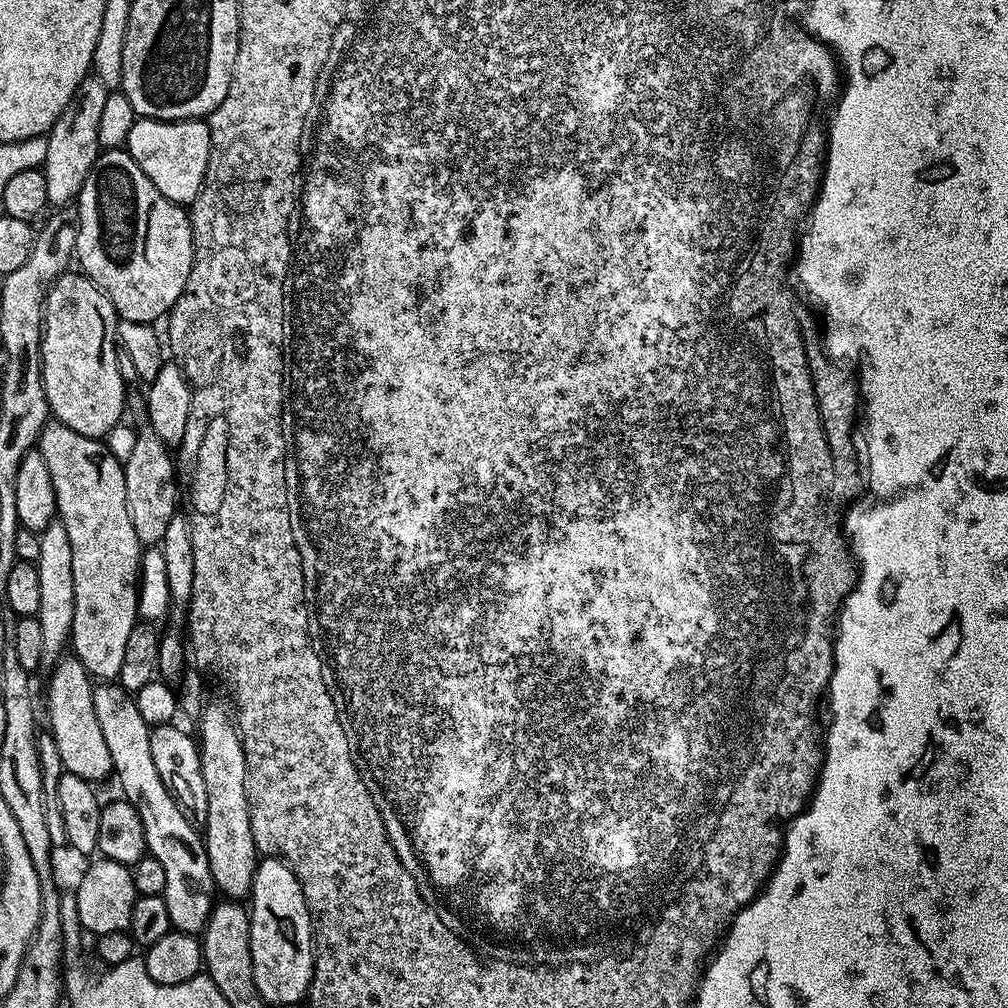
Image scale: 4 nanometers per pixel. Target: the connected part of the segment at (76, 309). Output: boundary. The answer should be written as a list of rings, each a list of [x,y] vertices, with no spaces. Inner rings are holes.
[[[76,270],[65,271],[63,276],[58,277],[44,300],[44,337],[40,343],[40,361],[48,410],[55,423],[70,426],[70,430],[86,438],[100,440],[107,437],[108,432],[114,430],[126,416],[126,383],[115,362],[115,350],[118,347],[117,323],[116,311],[106,294]]]

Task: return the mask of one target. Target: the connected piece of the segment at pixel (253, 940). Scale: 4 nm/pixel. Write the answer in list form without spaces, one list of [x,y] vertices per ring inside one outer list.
[[[264,858],[256,865],[251,900],[250,954],[258,994],[270,1006],[301,1003],[312,984],[314,963],[314,925],[302,886],[283,860]]]

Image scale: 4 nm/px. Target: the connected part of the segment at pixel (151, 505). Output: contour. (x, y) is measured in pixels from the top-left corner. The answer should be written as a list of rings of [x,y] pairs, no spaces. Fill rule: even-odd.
[[[147,419],[142,424],[133,427],[136,438],[133,453],[123,461],[124,477],[126,478],[127,508],[130,510],[134,532],[143,547],[159,545],[160,540],[166,534],[166,528],[170,524],[170,518],[176,513],[176,472],[174,464],[168,454],[169,447],[164,444],[154,431]]]

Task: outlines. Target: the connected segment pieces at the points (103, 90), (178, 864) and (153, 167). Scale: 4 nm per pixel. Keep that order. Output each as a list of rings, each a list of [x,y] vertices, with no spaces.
[[[88,75],[78,86],[71,102],[64,107],[63,114],[46,133],[48,145],[42,171],[46,178],[46,198],[49,205],[68,206],[79,197],[82,186],[102,151],[98,142],[98,121],[102,119],[109,91],[95,75]]]
[[[100,682],[93,687],[92,693],[94,694],[94,711],[98,717],[98,726],[102,726],[102,735],[106,738],[106,747],[110,749],[110,758],[112,759],[112,771],[114,773],[114,780],[120,783],[123,799],[127,800],[129,804],[134,806],[134,810],[138,814],[138,818],[142,822],[142,830],[146,834],[146,846],[148,847],[147,855],[154,857],[158,862],[162,862],[163,872],[166,874],[166,886],[163,892],[163,898],[166,902],[166,910],[170,910],[170,922],[173,929],[178,932],[190,932],[193,934],[203,933],[208,916],[212,912],[212,905],[214,903],[214,897],[212,892],[217,891],[216,883],[212,880],[210,874],[210,858],[208,857],[208,851],[204,845],[204,837],[197,830],[197,827],[189,820],[187,814],[181,808],[175,798],[170,794],[170,790],[166,790],[166,786],[162,782],[162,778],[158,778],[158,769],[154,767],[154,757],[150,755],[150,725],[142,718],[142,714],[138,714],[138,706],[136,705],[133,693],[128,692],[127,689],[120,686],[116,682]]]
[[[138,118],[130,126],[126,150],[160,193],[181,206],[191,205],[204,185],[210,154],[210,130],[203,119],[150,120]]]

